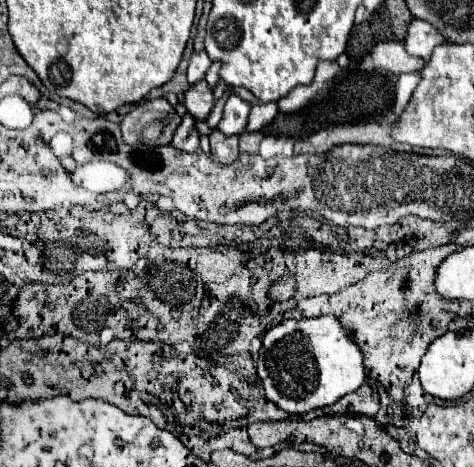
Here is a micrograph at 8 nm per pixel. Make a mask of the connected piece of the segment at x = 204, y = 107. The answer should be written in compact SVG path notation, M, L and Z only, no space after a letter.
M198 81L196 85L192 85L186 93L184 93L184 105L188 109L188 113L200 121L204 121L208 117L208 113L214 107L214 97L210 87L206 85L206 81Z

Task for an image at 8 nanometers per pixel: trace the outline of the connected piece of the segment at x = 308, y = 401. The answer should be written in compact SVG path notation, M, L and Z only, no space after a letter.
M332 315L302 321L290 319L274 325L262 339L256 373L264 385L266 399L274 401L288 415L298 417L354 393L366 377L358 345Z

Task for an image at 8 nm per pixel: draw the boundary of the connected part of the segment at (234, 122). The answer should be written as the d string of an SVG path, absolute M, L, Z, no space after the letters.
M230 95L226 105L224 105L224 115L222 121L218 123L218 129L224 135L240 135L246 131L248 125L248 113L250 113L252 105L244 99L240 99L238 95Z

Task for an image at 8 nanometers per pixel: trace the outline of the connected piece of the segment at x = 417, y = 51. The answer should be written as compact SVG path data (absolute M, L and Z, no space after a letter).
M412 19L412 23L408 25L406 39L404 39L406 51L410 55L428 61L434 47L440 43L444 43L444 37L430 23L426 23L422 19Z

